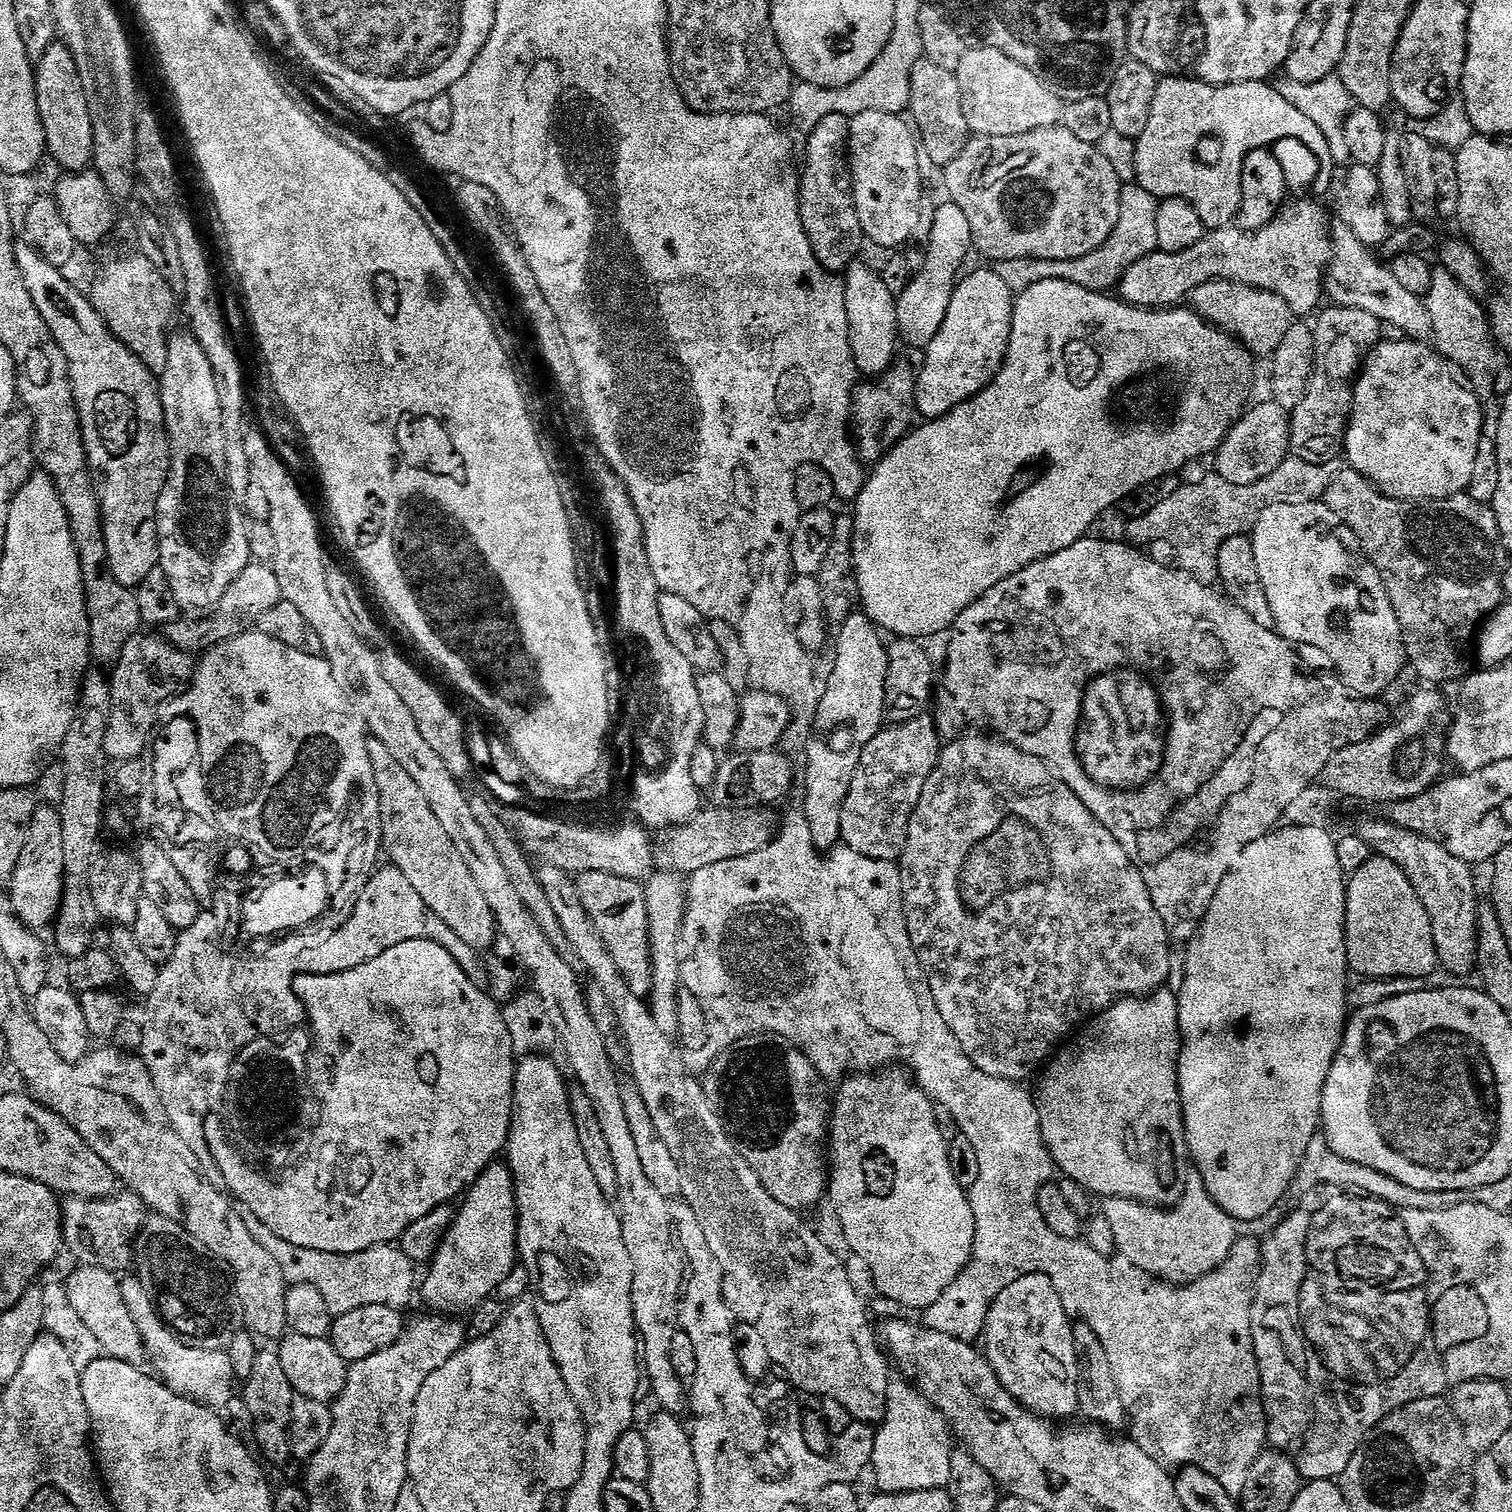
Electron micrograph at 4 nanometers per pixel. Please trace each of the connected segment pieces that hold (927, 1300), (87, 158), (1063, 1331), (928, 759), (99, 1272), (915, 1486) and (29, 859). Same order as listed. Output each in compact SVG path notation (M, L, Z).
M892 1066L879 1074L852 1074L839 1085L840 1093L835 1093L830 1117L830 1175L828 1178L827 1199L832 1199L832 1208L840 1219L840 1228L844 1231L844 1240L856 1251L856 1256L872 1271L872 1280L876 1288L888 1300L901 1304L904 1308L920 1308L926 1310L962 1274L962 1270L970 1262L972 1247L976 1237L976 1223L972 1207L968 1201L968 1192L958 1182L954 1182L954 1174L950 1171L948 1142L942 1140L938 1130L932 1100L922 1091L919 1084L903 1067Z
M57 42L35 63L36 101L47 138L46 149L64 167L65 173L85 171L93 163L94 122L90 122L90 102L86 102L86 90L82 86L82 74L78 74L78 62L63 42Z
M1041 1272L1019 1276L996 1301L990 1306L988 1317L984 1323L983 1343L988 1343L986 1355L994 1374L998 1374L998 1382L1010 1390L1022 1407L1035 1416L1042 1416L1053 1422L1064 1422L1067 1416L1076 1416L1078 1406L1078 1358L1074 1354L1073 1321L1062 1306L1062 1298L1058 1298L1058 1290L1054 1290L1054 1282Z
M925 714L918 718L910 718L910 722L893 724L880 729L880 733L872 738L862 750L862 762L858 762L858 770L854 774L854 782L850 782L850 794L846 794L846 806L842 806L841 841L858 854L875 860L899 861L906 850L906 838L910 830L910 822L918 802L922 798L922 790L926 790L926 782L940 761L942 741L936 729L935 719Z
M80 1266L75 1270L77 1272L70 1273L68 1280L66 1279L68 1298L74 1314L86 1324L86 1330L98 1340L101 1349L111 1359L133 1363L137 1359L135 1356L142 1352L142 1341L136 1329L137 1322L120 1295L121 1281L113 1273L101 1268Z
M891 1379L887 1388L884 1419L875 1431L871 1473L883 1495L945 1489L950 1480L950 1458L954 1451L951 1431L940 1412L908 1381Z
M37 807L30 822L26 842L22 846L22 858L12 875L11 911L26 927L43 930L55 921L60 910L60 900L64 897L64 855L62 854L62 818L55 807Z

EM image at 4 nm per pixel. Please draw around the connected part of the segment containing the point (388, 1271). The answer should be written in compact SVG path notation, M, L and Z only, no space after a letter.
M252 1222L248 1229L250 1234L254 1234L256 1241L268 1251L285 1281L289 1285L314 1286L318 1294L322 1294L333 1317L346 1314L350 1310L358 1310L358 1306L390 1306L404 1310L412 1300L412 1292L414 1296L418 1280L417 1277L416 1280L412 1277L413 1262L406 1258L406 1254L399 1247L392 1244L379 1244L358 1254L339 1256L290 1246L290 1242L282 1242L282 1238L278 1238L278 1234L274 1234L264 1224Z

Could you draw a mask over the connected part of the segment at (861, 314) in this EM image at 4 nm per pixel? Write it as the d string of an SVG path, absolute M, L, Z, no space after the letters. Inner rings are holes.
M857 262L851 264L843 273L844 293L846 294L846 318L850 326L850 350L852 360L856 363L856 371L861 377L875 378L881 376L887 368L892 367L896 356L896 340L898 344L898 333L900 327L896 321L897 296L892 293L890 286L886 286L883 275L876 272L868 264Z

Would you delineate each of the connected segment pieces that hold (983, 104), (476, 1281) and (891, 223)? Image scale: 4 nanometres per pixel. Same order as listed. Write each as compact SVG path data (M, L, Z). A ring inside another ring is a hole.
M969 47L956 71L962 86L962 102L970 130L976 136L1010 138L1030 134L1034 130L1054 128L1062 120L1062 101L1044 79L1035 72L1018 66L1014 58L1006 58L993 48Z
M492 1163L472 1183L472 1187L467 1189L463 1200L464 1205L455 1209L448 1233L445 1234L436 1255L427 1265L426 1271L428 1273L425 1274L424 1280L422 1276L422 1283L418 1288L419 1295L420 1292L424 1295L424 1300L432 1307L429 1309L433 1313L447 1314L452 1318L459 1317L461 1315L459 1312L471 1314L482 1301L489 1299L489 1296L499 1287L501 1281L509 1276L518 1264L518 1253L516 1251L516 1191L512 1181L512 1171L508 1169L507 1163Z
M866 110L866 114L851 117L848 154L852 169L852 193L856 199L858 218L862 222L862 230L869 241L872 240L880 248L900 250L914 234L914 226L918 226L921 208L925 207L924 176L920 173L922 164L922 148L918 143L917 133L913 125L903 115L886 114L882 110Z

